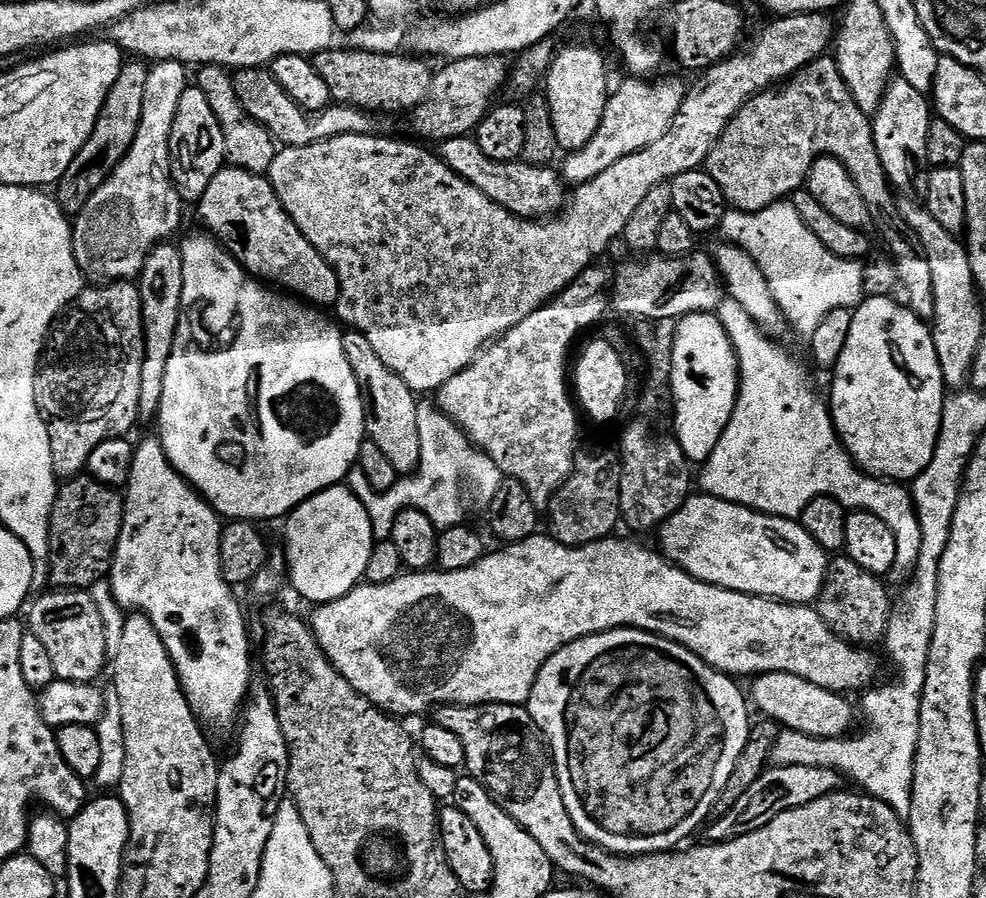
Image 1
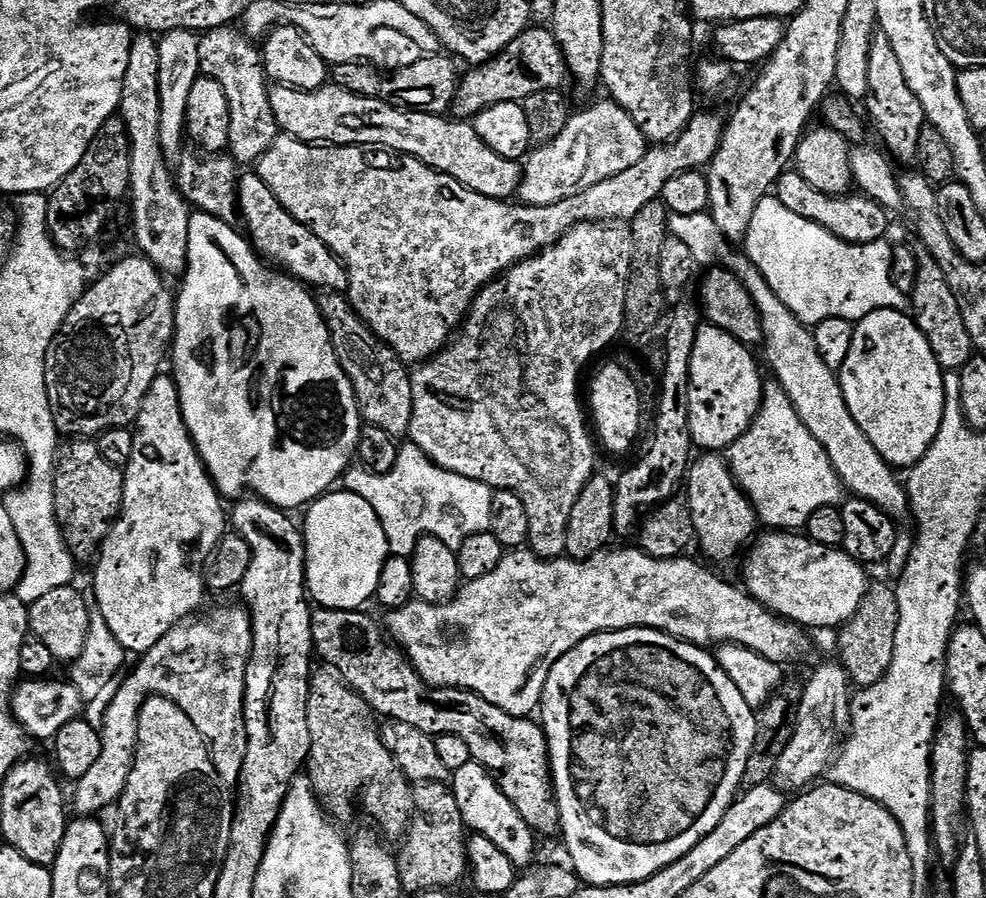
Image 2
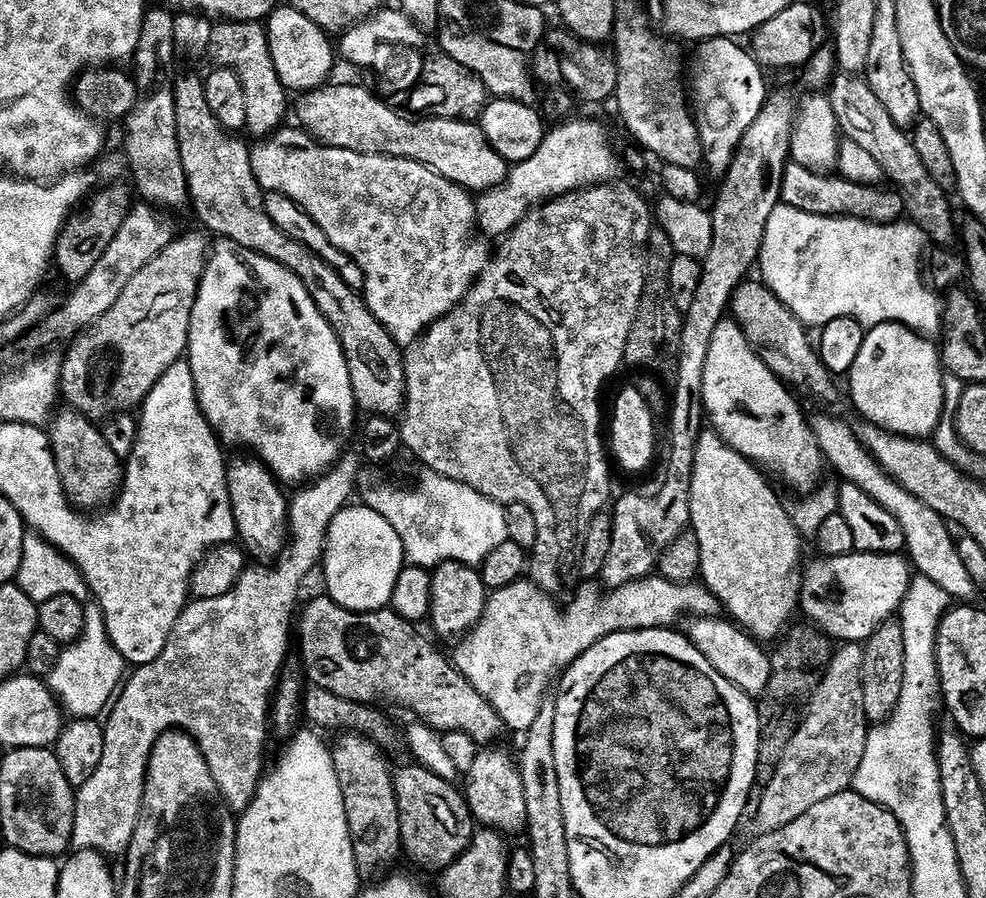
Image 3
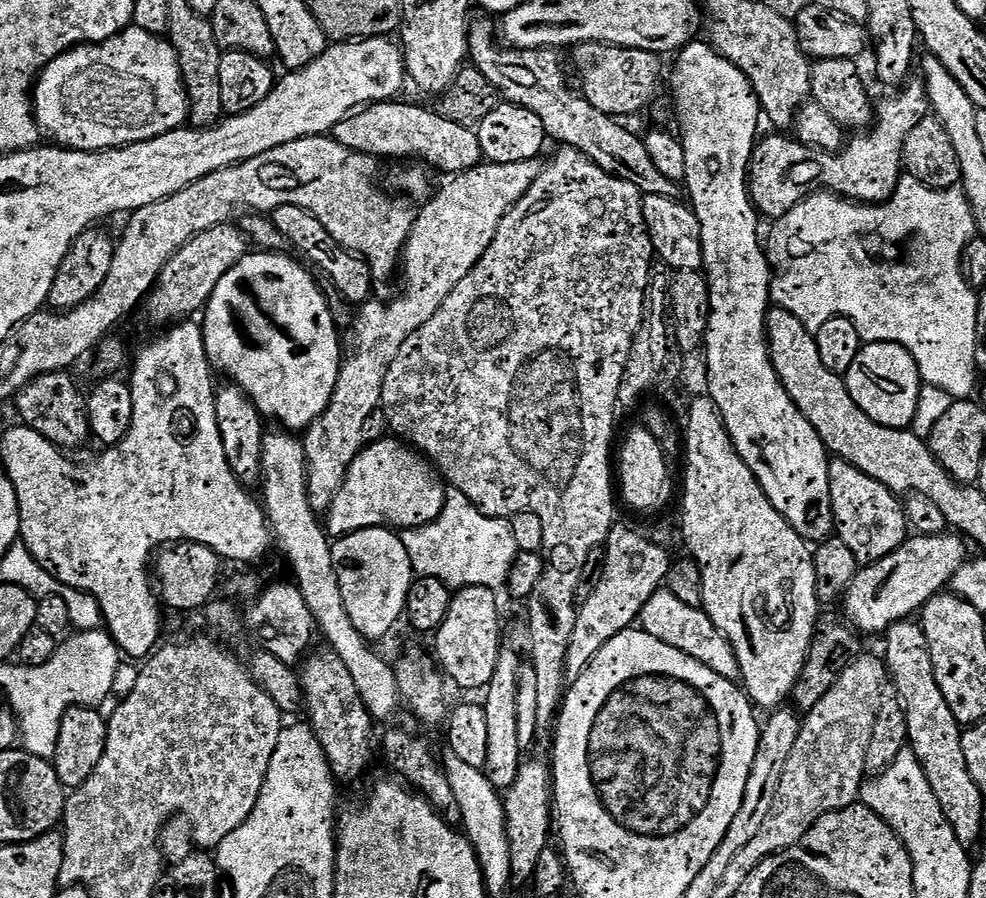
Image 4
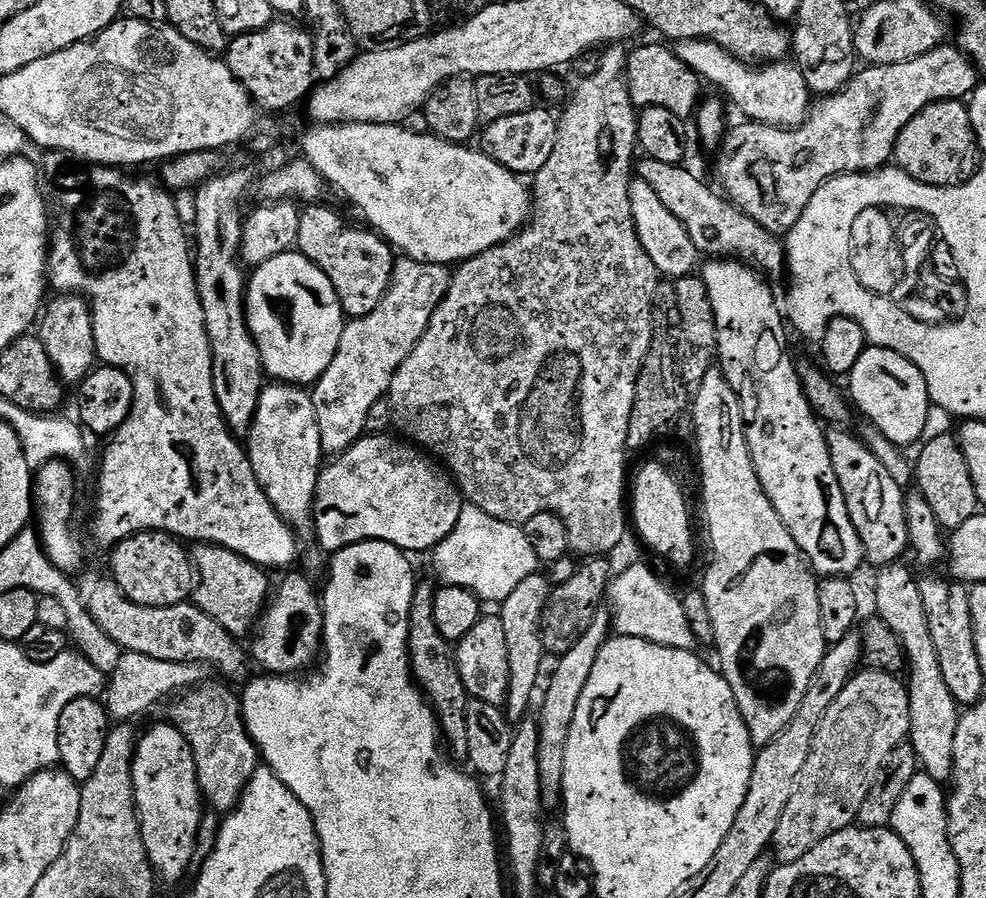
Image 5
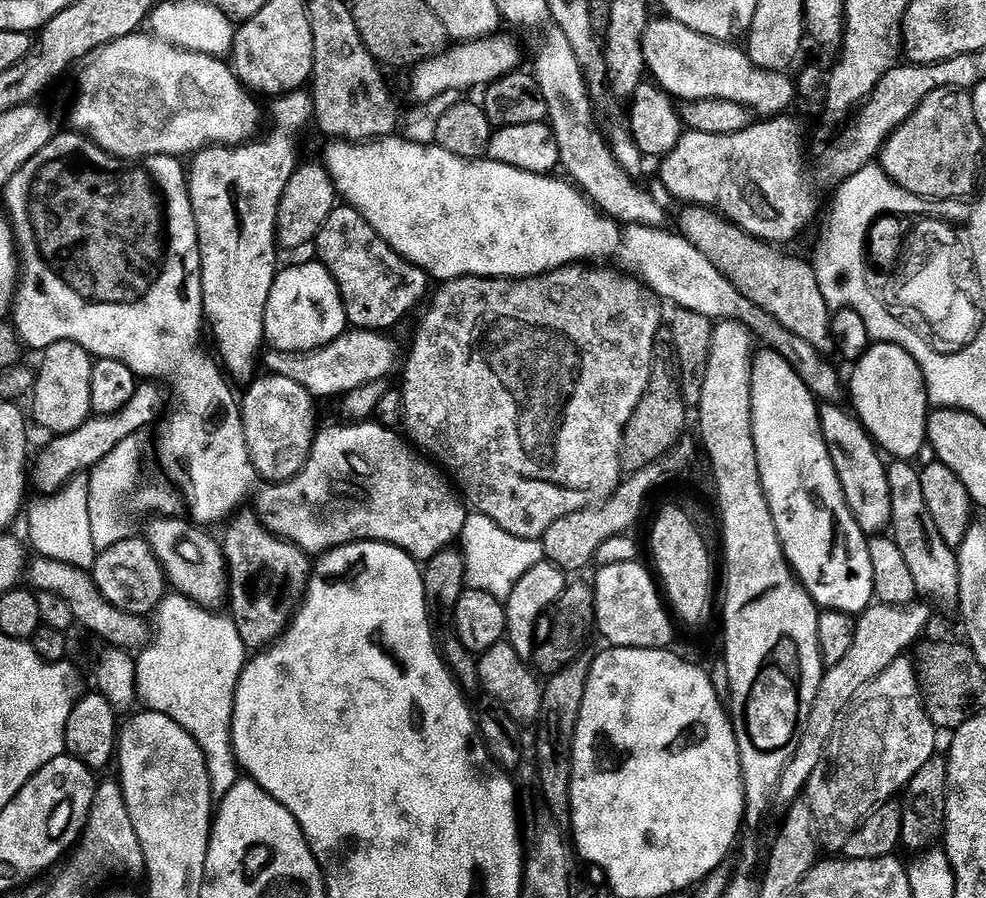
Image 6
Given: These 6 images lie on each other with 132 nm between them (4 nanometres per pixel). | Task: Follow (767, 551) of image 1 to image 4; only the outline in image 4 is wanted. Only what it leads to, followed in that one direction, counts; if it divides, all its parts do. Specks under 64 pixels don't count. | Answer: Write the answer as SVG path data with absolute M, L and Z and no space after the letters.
M956 534L913 535L894 554L877 564L861 567L842 597L843 615L861 633L887 633L891 624L915 617L927 600L941 595L951 585L953 574L969 559L968 548Z

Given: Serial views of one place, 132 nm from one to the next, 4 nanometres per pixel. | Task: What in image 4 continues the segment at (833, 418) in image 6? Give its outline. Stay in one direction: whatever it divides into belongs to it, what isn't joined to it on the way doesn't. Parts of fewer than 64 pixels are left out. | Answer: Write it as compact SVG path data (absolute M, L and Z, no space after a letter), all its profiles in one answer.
M839 458L829 463L828 473L834 528L838 539L854 550L857 565L877 564L904 545L910 536L910 525L905 505L897 493L890 491L882 482L870 478L870 474Z

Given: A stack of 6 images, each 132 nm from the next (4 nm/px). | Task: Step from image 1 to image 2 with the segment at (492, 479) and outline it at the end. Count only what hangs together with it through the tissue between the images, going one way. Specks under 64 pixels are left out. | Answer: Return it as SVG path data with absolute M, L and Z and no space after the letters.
M411 442L405 443L399 449L397 462L389 473L377 476L368 468L352 466L342 477L342 488L343 491L358 494L358 498L366 498L366 502L370 502L374 514L378 514L378 522L382 522L382 530L386 530L389 553L394 556L411 557L417 542L424 536L433 536L446 542L448 548L458 550L471 536L482 534L490 529L490 506L494 489L482 482L462 478L462 474L454 474L438 466Z

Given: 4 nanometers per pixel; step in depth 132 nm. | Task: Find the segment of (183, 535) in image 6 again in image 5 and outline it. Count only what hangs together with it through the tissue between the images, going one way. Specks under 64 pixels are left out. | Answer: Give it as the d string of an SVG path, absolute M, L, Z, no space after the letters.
M197 543L191 549L190 555L198 577L194 603L218 622L218 625L224 626L232 636L247 637L270 599L269 573L260 565L252 564L217 544Z

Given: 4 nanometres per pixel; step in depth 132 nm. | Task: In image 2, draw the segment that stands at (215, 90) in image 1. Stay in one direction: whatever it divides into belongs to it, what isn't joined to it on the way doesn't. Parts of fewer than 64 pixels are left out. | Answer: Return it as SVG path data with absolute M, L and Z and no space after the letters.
M239 27L211 28L200 36L198 66L201 76L214 78L214 82L222 86L226 102L230 102L230 138L227 151L237 165L255 165L274 146L276 137L281 135L274 110L270 110L270 81L268 73L264 71L261 49Z

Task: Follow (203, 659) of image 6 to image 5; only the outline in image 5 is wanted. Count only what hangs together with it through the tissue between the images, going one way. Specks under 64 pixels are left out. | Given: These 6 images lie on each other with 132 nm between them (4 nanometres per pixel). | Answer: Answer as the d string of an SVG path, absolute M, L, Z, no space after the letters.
M125 651L106 684L106 707L109 717L116 722L135 721L135 716L150 711L155 704L162 703L164 699L167 701L175 697L179 690L195 685L196 672L195 667L186 664L162 662L144 654Z

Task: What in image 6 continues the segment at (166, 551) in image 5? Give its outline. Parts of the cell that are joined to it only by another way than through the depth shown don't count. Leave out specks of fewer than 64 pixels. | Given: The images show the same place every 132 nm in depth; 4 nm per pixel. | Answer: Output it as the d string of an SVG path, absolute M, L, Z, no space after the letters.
M144 538L123 540L99 553L90 573L105 599L130 615L147 617L148 612L155 613L170 588L160 559Z

